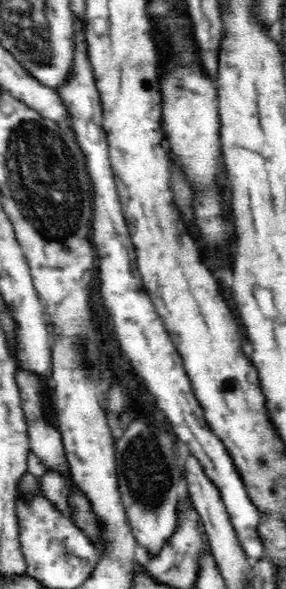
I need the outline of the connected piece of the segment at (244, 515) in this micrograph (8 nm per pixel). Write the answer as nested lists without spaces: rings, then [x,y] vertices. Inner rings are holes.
[[[73,19],[73,70],[68,81],[55,89],[64,102],[69,118],[67,123],[75,134],[77,144],[85,156],[85,165],[93,188],[93,215],[90,240],[99,259],[101,271],[101,297],[111,311],[113,325],[117,331],[119,346],[127,353],[127,358],[135,373],[145,382],[156,400],[157,407],[169,420],[171,430],[183,442],[191,456],[197,457],[201,470],[209,477],[221,494],[221,499],[228,511],[230,522],[246,555],[252,561],[265,559],[264,542],[257,534],[260,513],[253,506],[242,479],[225,444],[212,432],[197,402],[195,394],[185,372],[184,364],[172,337],[165,329],[163,320],[157,313],[156,306],[145,291],[141,274],[137,269],[136,251],[129,235],[127,220],[122,212],[121,200],[108,152],[106,131],[102,126],[103,106],[97,89],[92,65],[88,56],[88,45],[85,36],[85,23]]]

